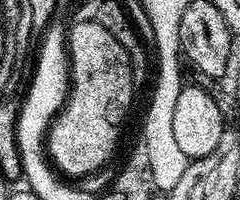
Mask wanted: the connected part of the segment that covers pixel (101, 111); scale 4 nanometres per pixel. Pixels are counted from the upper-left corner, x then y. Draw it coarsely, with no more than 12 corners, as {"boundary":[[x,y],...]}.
{"boundary":[[95,18],[67,29],[70,91],[46,133],[65,177],[111,161],[134,89]]}

